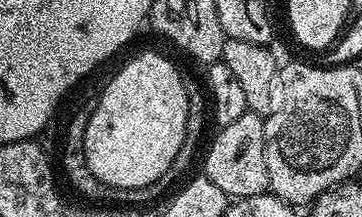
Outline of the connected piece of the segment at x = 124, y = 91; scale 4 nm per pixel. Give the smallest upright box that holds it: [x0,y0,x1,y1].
[83,53,191,189]

